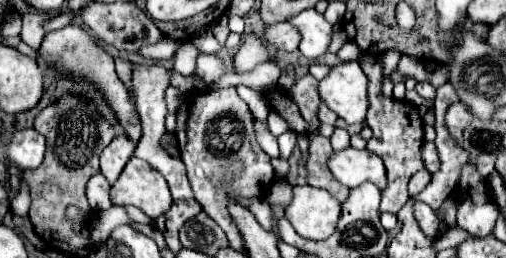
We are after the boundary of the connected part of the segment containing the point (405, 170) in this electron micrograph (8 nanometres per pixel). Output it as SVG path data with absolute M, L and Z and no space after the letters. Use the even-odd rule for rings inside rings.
M363 57L361 67L365 69L365 75L369 77L369 113L367 113L367 125L373 131L373 137L367 141L367 149L377 153L385 167L387 167L387 189L383 191L381 199L381 211L397 213L409 199L407 195L407 183L409 179L425 169L423 157L421 157L421 145L423 145L423 119L415 105L409 101L397 101L393 97L385 97L381 91L383 81L383 61L381 57Z

